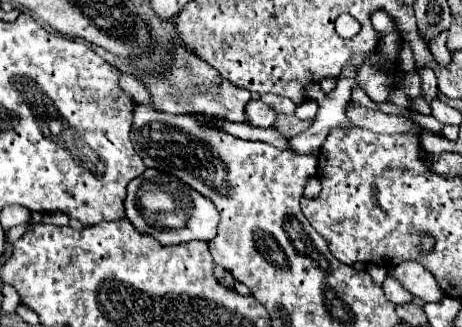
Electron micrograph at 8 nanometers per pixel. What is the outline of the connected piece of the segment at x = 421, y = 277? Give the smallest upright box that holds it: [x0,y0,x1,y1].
[394,262,444,302]

